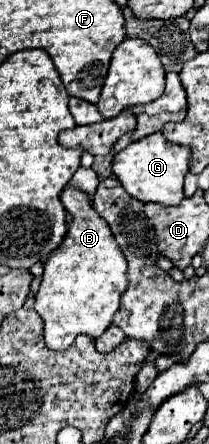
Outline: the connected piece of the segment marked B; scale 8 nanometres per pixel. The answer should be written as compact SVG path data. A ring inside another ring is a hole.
M73 186L61 192L65 210L73 216L65 240L45 262L41 288L35 296L35 310L45 322L45 344L51 350L69 348L79 334L99 338L119 310L119 298L127 290L127 260L113 238L109 224L97 214L89 196Z

